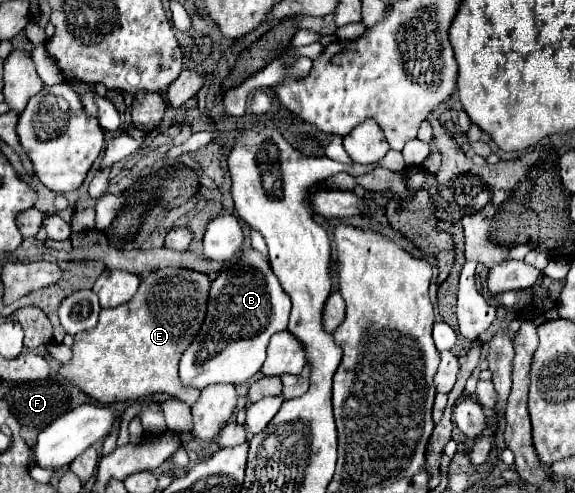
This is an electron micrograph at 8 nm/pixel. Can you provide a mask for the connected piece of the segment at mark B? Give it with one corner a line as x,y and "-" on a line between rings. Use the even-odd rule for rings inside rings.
244,247
242,255
210,283
204,327
180,359
182,383
196,389
214,383
246,383
260,371
270,337
288,327
288,317
290,299
284,295
268,259
254,247

